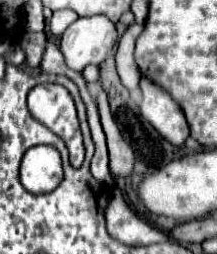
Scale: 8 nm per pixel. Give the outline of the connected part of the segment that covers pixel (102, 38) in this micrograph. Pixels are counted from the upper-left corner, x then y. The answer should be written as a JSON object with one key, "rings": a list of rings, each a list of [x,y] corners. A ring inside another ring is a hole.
{"rings":[[[79,17],[67,27],[61,37],[61,53],[67,65],[75,71],[83,71],[89,63],[99,65],[117,43],[115,25],[103,17]]]}

